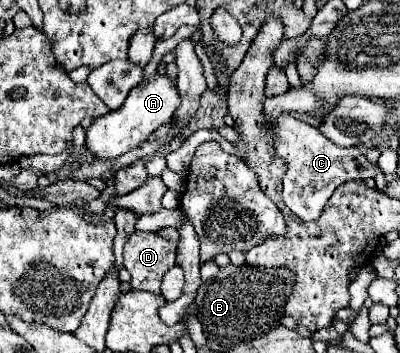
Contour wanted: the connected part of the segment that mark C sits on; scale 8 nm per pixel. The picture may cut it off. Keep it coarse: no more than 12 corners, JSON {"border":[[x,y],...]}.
{"border":[[287,112],[267,116],[287,164],[283,202],[317,220],[337,186],[375,176],[339,148]]}

